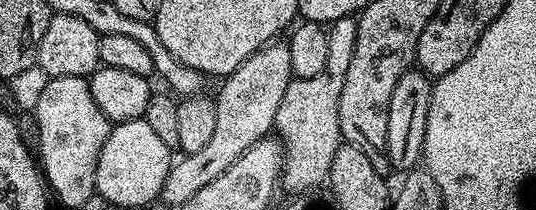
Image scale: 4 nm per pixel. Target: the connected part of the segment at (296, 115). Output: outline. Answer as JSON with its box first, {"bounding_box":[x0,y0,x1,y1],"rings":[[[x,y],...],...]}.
{"bounding_box":[273,16,357,193],"rings":[[[344,16],[333,21],[327,28],[327,62],[323,70],[313,78],[294,79],[283,93],[283,102],[279,102],[279,110],[275,114],[273,127],[280,143],[289,148],[287,165],[286,193],[309,192],[326,183],[325,168],[332,164],[336,151],[341,148],[343,137],[339,126],[339,94],[343,92],[343,78],[351,66],[351,54],[355,54],[355,38],[357,37],[357,21],[353,16]]]}

